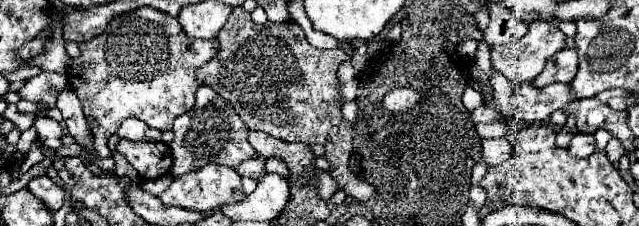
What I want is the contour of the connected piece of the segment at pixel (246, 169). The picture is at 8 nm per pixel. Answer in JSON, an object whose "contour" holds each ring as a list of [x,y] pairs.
{"contour":[[[263,157],[249,159],[247,163],[241,163],[241,165],[237,167],[237,173],[239,173],[239,175],[247,175],[247,177],[251,177],[251,179],[255,179],[255,181],[261,181],[261,179],[265,177],[265,173],[267,173],[267,169],[265,169],[265,159],[263,159]]]}

